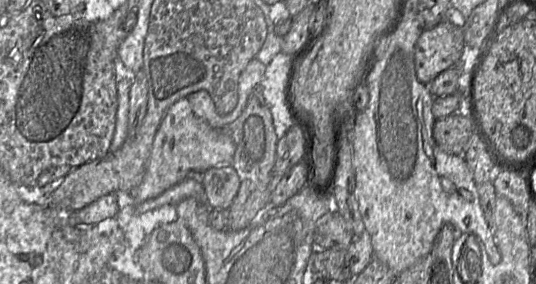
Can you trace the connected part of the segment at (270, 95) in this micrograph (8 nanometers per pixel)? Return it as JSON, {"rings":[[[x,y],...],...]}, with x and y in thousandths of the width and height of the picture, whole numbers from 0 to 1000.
{"rings":[[[521,187],[496,229],[493,268],[485,292],[491,345],[502,377],[513,468],[519,493],[526,486],[547,440],[545,419],[530,356],[530,299],[539,239],[541,190]]]}

